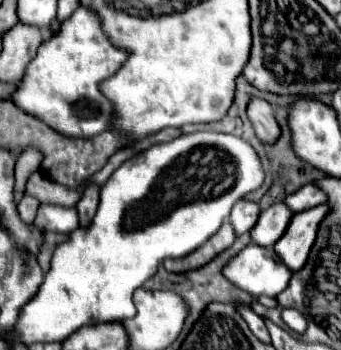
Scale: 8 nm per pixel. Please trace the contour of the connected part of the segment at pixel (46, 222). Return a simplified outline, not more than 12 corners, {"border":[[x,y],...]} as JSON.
{"border":[[41,204],[34,225],[68,235],[79,227],[77,209]]}

